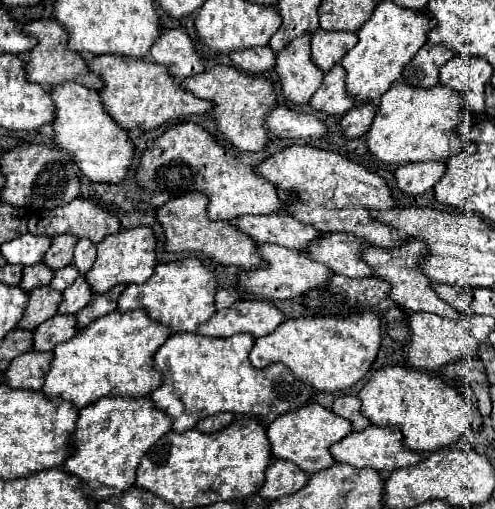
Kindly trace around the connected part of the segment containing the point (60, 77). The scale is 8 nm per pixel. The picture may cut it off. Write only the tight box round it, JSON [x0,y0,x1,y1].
[24,21,104,91]

